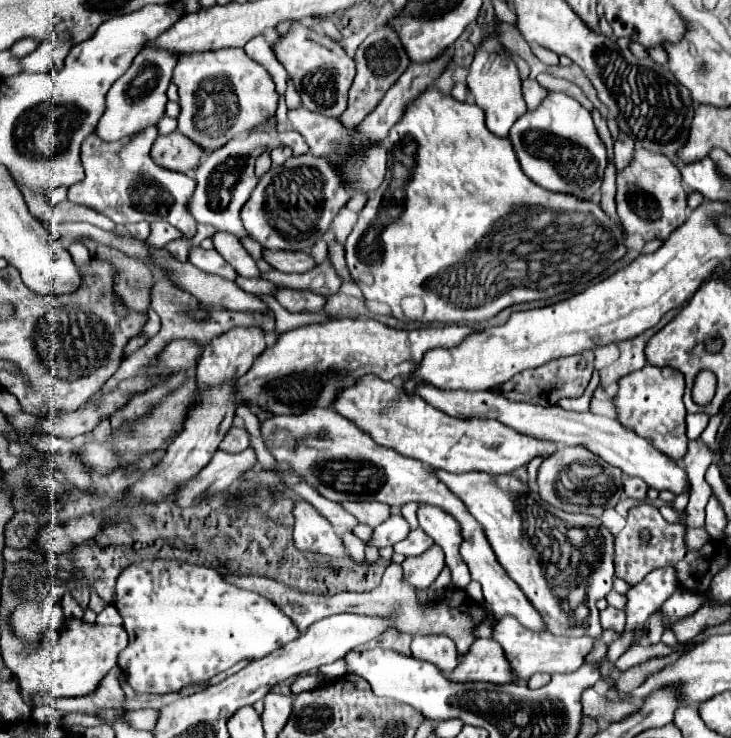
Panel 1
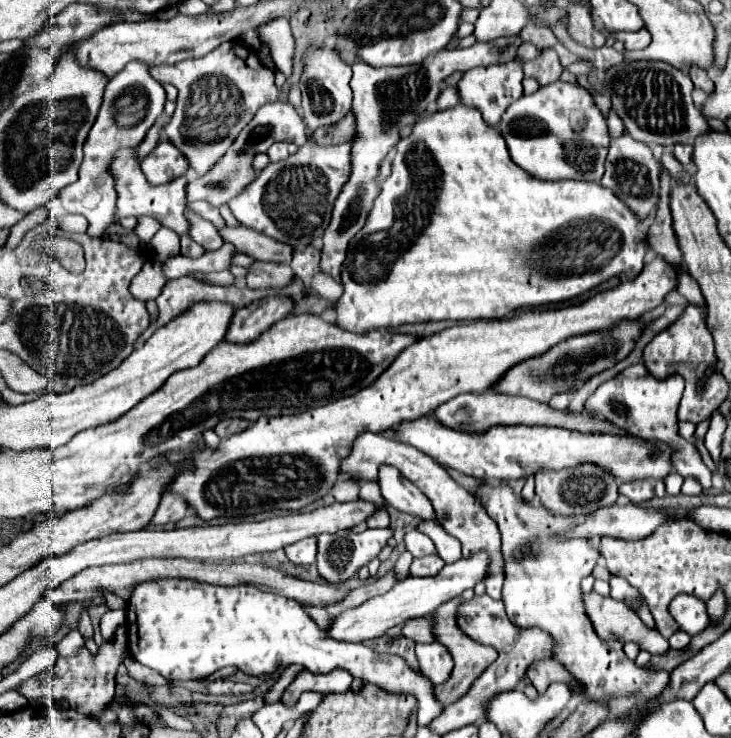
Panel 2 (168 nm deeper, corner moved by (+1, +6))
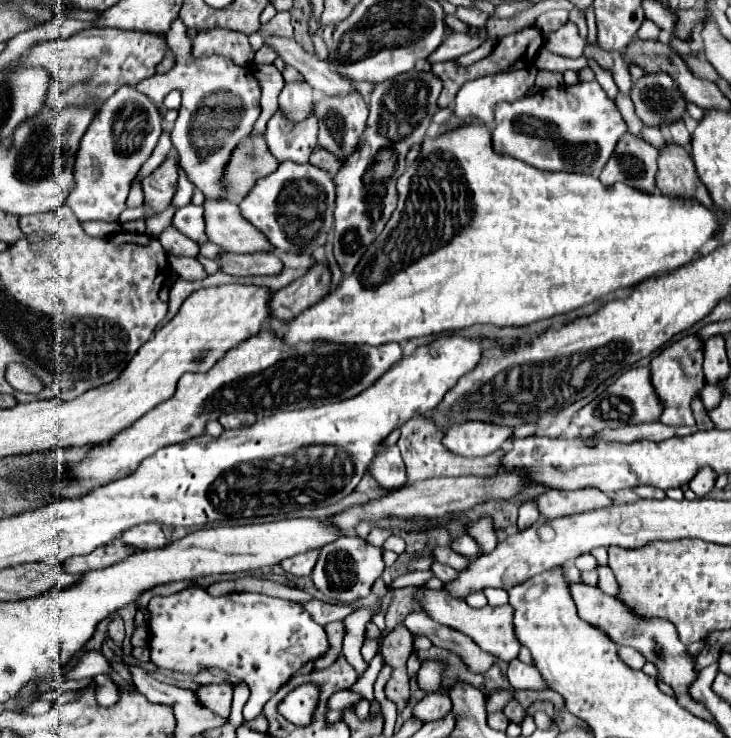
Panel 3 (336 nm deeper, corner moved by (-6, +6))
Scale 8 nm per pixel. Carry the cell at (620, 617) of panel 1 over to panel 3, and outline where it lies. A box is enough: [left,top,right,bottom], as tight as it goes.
[570,583,712,721]

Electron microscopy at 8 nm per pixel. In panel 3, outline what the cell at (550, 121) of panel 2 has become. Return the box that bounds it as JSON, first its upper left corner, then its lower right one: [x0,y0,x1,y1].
[492,81,626,177]

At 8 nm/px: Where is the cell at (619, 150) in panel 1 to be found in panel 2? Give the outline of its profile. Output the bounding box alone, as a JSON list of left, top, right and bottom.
[607,109,623,139]

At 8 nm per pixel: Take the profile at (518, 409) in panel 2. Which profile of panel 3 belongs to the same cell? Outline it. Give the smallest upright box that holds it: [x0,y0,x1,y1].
[444,421,514,457]

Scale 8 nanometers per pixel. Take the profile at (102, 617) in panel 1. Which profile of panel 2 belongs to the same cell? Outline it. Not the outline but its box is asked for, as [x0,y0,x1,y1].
[101,609,125,641]

